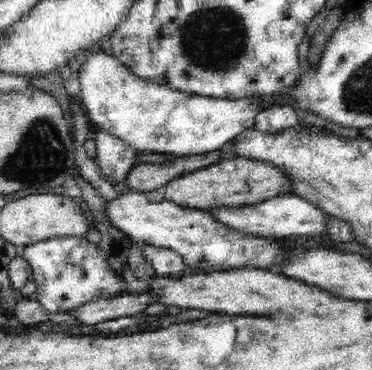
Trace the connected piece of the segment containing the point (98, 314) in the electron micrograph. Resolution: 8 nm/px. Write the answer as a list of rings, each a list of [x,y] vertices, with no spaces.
[[[126,293],[118,297],[86,302],[68,313],[75,316],[80,325],[95,326],[94,324],[121,316],[136,315],[141,318],[142,312],[153,304],[156,304],[156,296],[144,294],[133,296]]]

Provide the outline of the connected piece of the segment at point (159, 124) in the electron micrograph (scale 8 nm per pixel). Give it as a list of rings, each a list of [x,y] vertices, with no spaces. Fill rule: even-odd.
[[[104,52],[88,54],[78,68],[80,96],[83,108],[91,122],[108,134],[127,142],[132,148],[149,152],[170,154],[176,157],[192,156],[218,150],[255,122],[256,114],[268,108],[268,104],[282,100],[282,96],[261,95],[238,99],[218,99],[188,95],[156,82],[142,80],[124,67],[119,60]],[[272,98],[264,104],[264,100]]]

